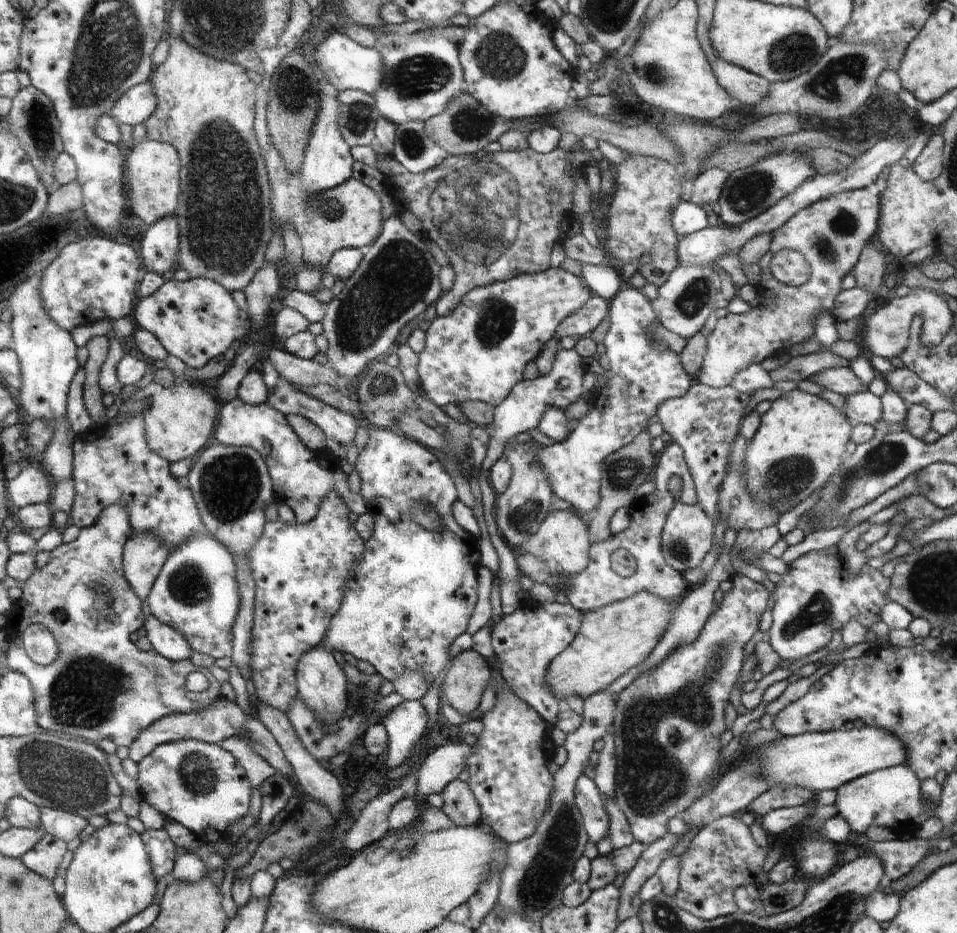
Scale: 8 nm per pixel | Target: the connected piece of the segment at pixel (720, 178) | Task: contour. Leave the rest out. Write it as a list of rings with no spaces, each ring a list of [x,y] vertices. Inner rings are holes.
[[[719,168],[701,171],[692,179],[693,188],[690,202],[706,209],[706,212],[711,210],[712,205],[719,202],[720,193],[730,173]]]

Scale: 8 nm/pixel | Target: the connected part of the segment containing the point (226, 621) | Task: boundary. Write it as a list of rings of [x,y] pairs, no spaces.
[[[198,534],[174,551],[149,596],[152,614],[186,635],[195,652],[221,659],[234,656],[234,625],[242,612],[238,565],[229,548],[214,536]]]

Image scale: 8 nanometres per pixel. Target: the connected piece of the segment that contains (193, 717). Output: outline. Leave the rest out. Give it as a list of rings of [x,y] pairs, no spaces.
[[[228,698],[219,699],[214,706],[204,708],[202,711],[190,712],[190,714],[174,714],[166,716],[157,723],[151,724],[141,734],[141,738],[130,749],[130,757],[137,763],[141,763],[146,757],[150,756],[160,745],[168,744],[168,742],[178,742],[178,740],[200,740],[210,743],[221,743],[224,740],[238,736],[238,734],[246,734],[246,740],[250,742],[250,746],[254,748],[254,752],[262,757],[264,762],[268,762],[270,766],[278,773],[287,777],[295,786],[299,795],[303,795],[302,789],[298,786],[294,771],[286,756],[279,747],[272,733],[260,722],[256,717],[250,716],[244,712],[244,708],[240,708],[235,702]]]

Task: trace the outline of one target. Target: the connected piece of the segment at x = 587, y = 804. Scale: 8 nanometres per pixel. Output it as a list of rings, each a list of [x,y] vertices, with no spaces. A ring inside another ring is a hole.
[[[585,774],[577,780],[576,804],[581,811],[589,841],[592,844],[600,842],[609,833],[609,815],[602,804],[601,792],[596,783]]]

